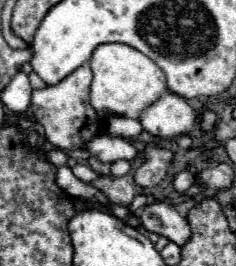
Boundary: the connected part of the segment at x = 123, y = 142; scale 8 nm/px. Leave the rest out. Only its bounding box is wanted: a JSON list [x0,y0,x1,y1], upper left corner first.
[83,134,138,164]

